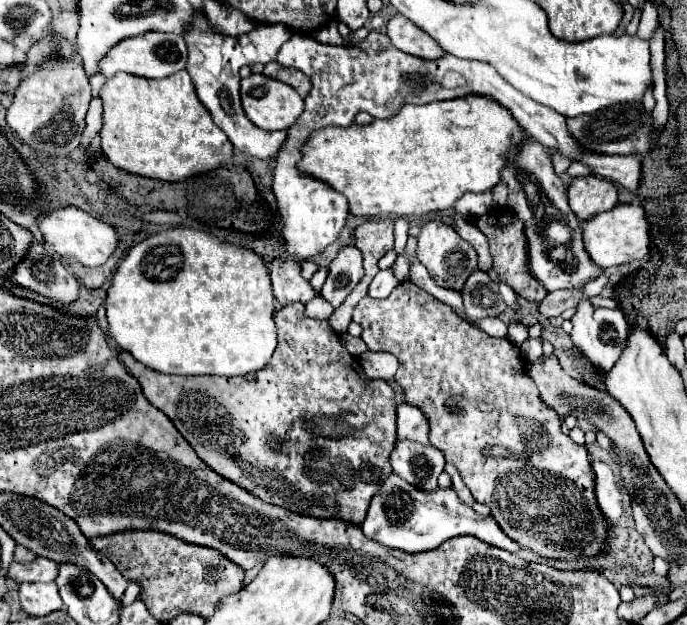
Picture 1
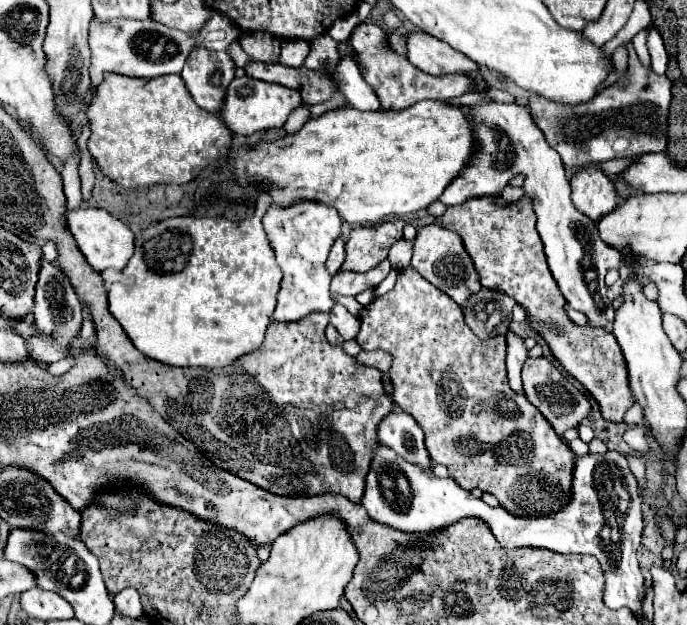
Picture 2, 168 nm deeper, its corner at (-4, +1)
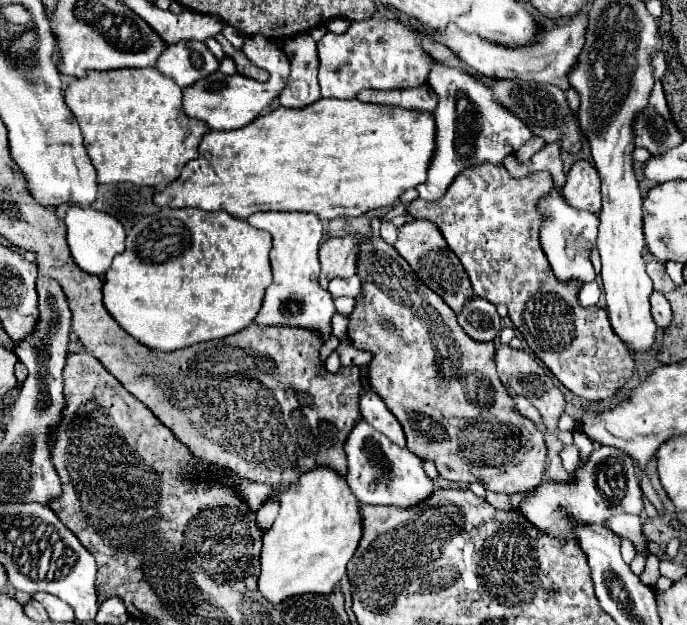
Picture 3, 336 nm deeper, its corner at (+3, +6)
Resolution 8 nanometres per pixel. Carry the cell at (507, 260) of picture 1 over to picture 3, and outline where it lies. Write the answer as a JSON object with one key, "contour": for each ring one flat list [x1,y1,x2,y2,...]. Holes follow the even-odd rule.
{"contour":[[476,165,472,169,462,171,444,197,436,201,416,199,408,205,408,213,416,219,428,219,438,225,448,247,462,261,472,289,478,297,488,299,492,303,506,303,508,315,516,329,524,335,530,349,544,361,544,365,558,377,558,381,568,387,574,395,600,403,612,401,620,395,620,389,632,379,632,351,620,343,620,337,612,333,608,313,600,307,582,307,578,305,576,283,560,283,556,281,538,241,538,227,542,223,540,213,536,211,536,201,552,187,552,175,548,171,530,173,524,179,512,179,504,167,494,165]]}

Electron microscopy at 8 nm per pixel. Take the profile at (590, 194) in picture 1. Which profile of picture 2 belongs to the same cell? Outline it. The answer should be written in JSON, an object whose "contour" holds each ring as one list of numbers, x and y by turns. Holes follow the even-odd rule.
{"contour":[[587,166,571,178,571,200,575,208,595,222,617,206,615,198,615,186,599,166]]}

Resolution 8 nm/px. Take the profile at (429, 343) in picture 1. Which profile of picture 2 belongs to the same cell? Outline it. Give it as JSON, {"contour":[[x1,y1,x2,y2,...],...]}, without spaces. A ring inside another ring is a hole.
{"contour":[[407,266,405,270,397,272,397,282,395,282,393,290,389,290,383,298,371,302,369,306,365,306,361,310,361,330,355,340,359,342,359,346,363,350,379,350,381,348,391,354,393,360,391,360,389,376,391,376,391,384,393,384,393,396,391,396,393,402,415,418,415,422,425,432,425,448,427,448,431,460,447,466,449,474,455,478,455,482,461,488,465,488,465,490,479,488,483,492,497,496,501,506,505,510,511,510,511,514,551,514,551,510,559,510,559,506,563,506,563,502,567,500,567,490,571,488,571,470,575,466,575,456,573,456,571,448,551,430,551,426,547,426,547,420,543,418,543,414,539,414,539,410,535,410,535,406,531,402,527,402,527,398,523,394,519,396,509,388,507,370,505,370,505,348,507,348,505,336,491,338,491,340,475,338,475,334,471,334,471,330,467,330,467,324,463,322,461,306,451,302,451,298,447,298,447,294,443,294,441,290,431,286,427,280,423,280,419,274,415,274,415,270,411,266]]}

